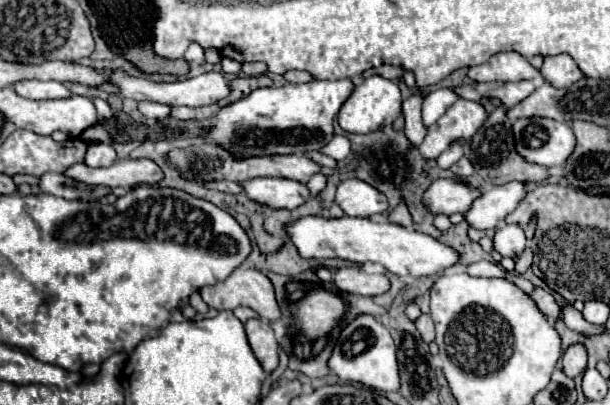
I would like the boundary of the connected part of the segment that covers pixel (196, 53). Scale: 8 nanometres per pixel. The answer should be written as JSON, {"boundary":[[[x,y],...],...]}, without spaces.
{"boundary":[[[193,43],[193,45],[187,49],[187,53],[185,53],[185,61],[189,61],[189,65],[203,65],[203,63],[205,63],[203,49],[201,49],[197,43]]]}

